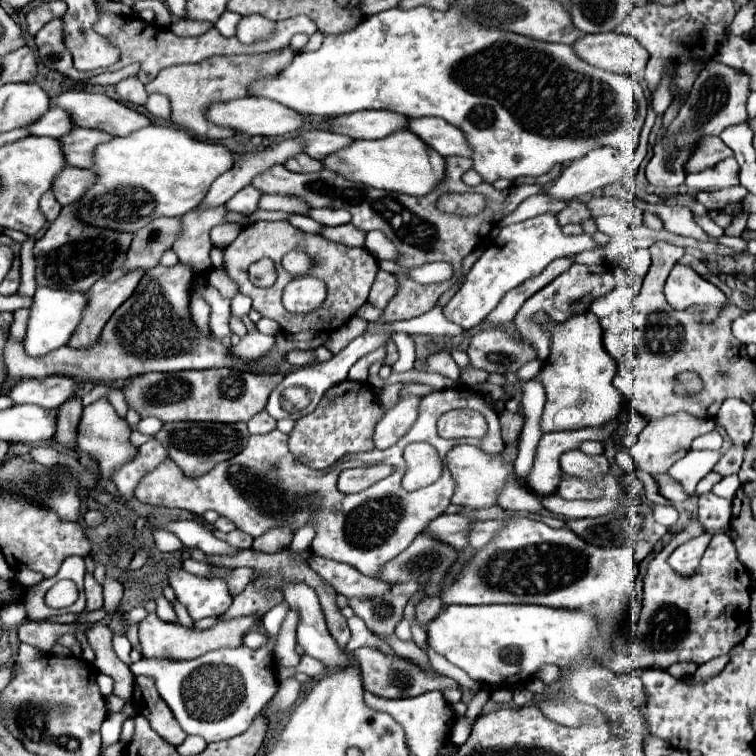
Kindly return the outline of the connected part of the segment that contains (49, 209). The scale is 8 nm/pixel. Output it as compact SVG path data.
M48 190L48 192L42 196L40 206L42 206L42 212L46 214L46 220L48 220L48 222L52 222L54 218L58 218L58 214L60 214L60 210L62 210L62 206L60 206L58 200L54 198L54 192L52 192L52 190Z

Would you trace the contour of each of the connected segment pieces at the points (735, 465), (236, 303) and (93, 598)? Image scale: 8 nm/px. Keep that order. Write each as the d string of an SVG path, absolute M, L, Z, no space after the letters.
M732 446L732 448L718 460L718 464L714 466L714 470L720 472L722 476L734 474L734 472L740 470L742 458L744 458L744 448L742 448L742 446Z
M238 294L236 298L232 298L232 314L234 314L234 316L242 318L244 314L250 312L250 308L252 308L252 300L250 300L248 296Z
M88 572L86 574L86 600L88 600L88 612L92 610L100 610L102 604L104 604L104 598L102 598L102 586L94 580L94 576Z

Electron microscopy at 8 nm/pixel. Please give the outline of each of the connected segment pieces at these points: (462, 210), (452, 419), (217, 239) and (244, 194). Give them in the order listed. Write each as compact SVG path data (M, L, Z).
M444 194L438 200L440 210L456 212L456 214L462 214L462 216L476 214L484 204L486 204L484 196L480 196L480 194Z
M450 410L438 418L438 432L448 438L480 438L486 434L486 418L474 410Z
M222 224L212 230L212 242L216 248L226 248L242 232L240 224Z
M250 184L250 186L242 188L234 198L230 198L230 202L226 202L226 208L230 212L240 212L244 216L250 216L258 210L258 200L262 194L264 194L262 190L258 190Z

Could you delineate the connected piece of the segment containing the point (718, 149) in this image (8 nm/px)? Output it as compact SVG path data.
M706 136L696 142L696 148L692 150L684 170L686 170L686 174L702 172L710 166L716 166L720 160L724 160L728 156L732 156L732 150L718 136Z

